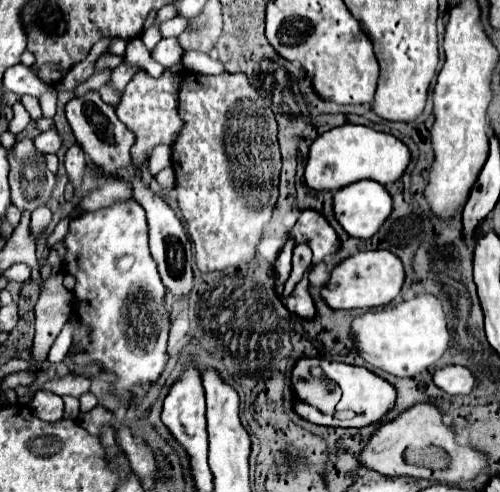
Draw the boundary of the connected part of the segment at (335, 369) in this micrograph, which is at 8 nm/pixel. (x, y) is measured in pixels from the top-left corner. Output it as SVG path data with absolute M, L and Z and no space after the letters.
M303 358L297 362L297 366L293 368L293 378L299 380L299 378L305 378L311 370L311 366L319 366L323 370L325 376L333 378L343 396L335 408L335 414L329 416L329 414L323 414L321 410L317 408L311 408L307 404L301 404L301 406L295 406L297 414L301 414L305 420L309 422L315 422L315 424L325 424L325 426L341 426L341 428L363 428L363 426L371 426L371 424L379 424L387 412L391 412L395 408L395 402L397 402L397 390L387 382L383 380L381 376L377 376L375 372L367 370L367 368L361 368L361 366L349 366L349 364L341 364L341 362L329 362L329 360L319 360L319 358Z

